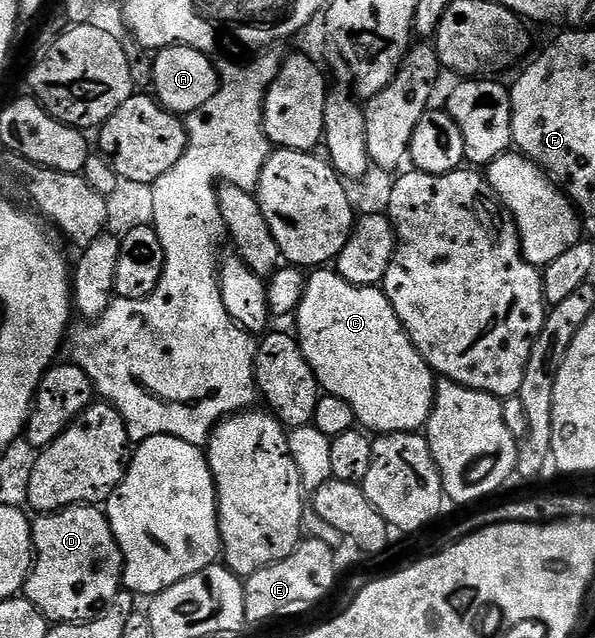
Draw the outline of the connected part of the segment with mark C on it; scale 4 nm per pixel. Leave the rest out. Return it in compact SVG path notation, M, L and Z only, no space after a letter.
M335 270L312 271L303 301L299 304L297 319L297 339L320 389L328 396L345 398L345 402L353 406L356 421L368 433L418 433L426 425L435 406L437 376L428 366L427 359L415 348L415 343L407 337L382 287L363 288L360 284L351 284Z

